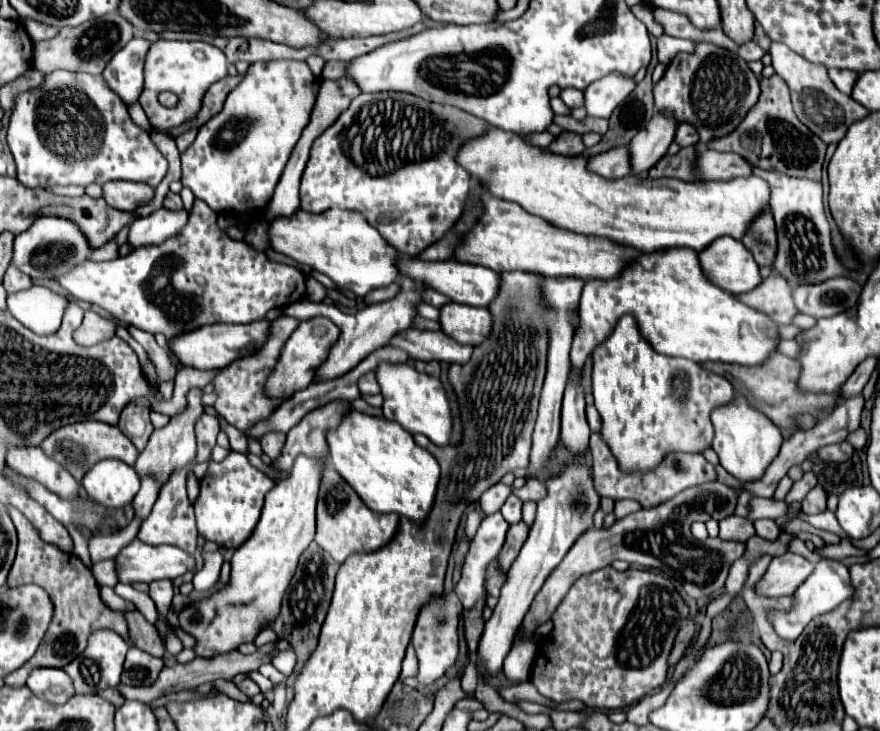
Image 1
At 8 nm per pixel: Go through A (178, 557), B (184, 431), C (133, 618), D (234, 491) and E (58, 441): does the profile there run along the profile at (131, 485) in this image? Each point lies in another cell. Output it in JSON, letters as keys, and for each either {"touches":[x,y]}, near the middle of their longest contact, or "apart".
{"A":"apart","B":{"touches":[136,472]},"C":"apart","D":"apart","E":{"touches":[107,459]}}

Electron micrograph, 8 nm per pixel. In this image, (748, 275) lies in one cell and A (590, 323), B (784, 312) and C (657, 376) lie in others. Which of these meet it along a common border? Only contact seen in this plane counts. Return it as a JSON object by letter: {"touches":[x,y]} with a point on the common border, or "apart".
{"A":{"touches":[711,280]},"B":{"touches":[750,290]},"C":"apart"}

